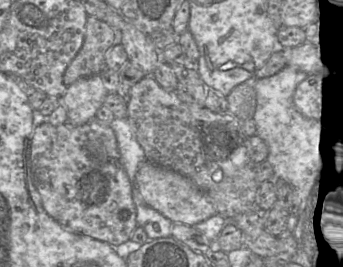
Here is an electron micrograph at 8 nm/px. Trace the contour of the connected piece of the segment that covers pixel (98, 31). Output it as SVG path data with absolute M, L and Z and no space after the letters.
M88 16L84 43L63 76L66 86L80 78L98 75L105 68L106 52L115 44L116 30L96 17Z

